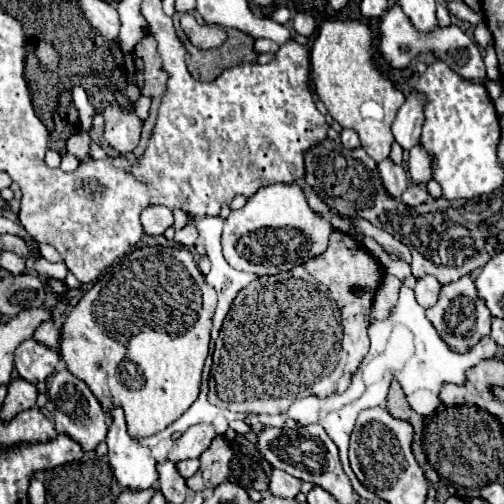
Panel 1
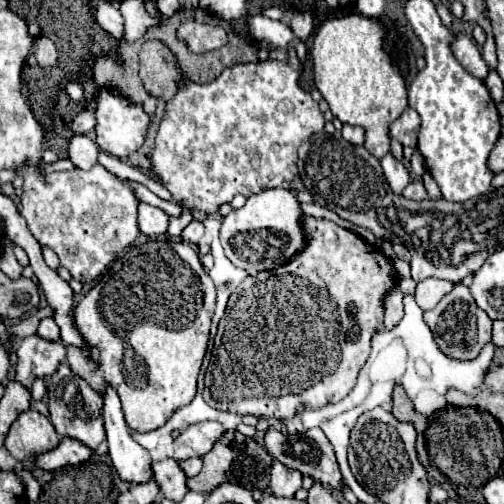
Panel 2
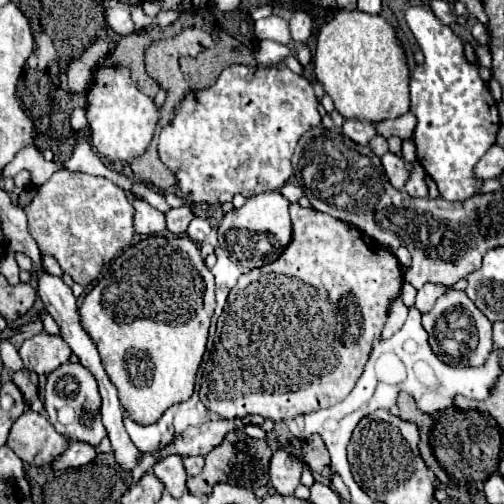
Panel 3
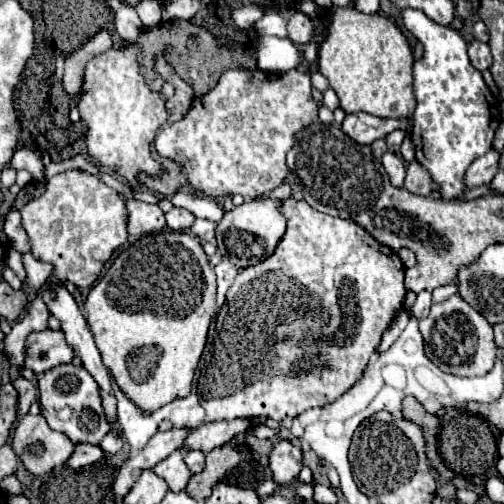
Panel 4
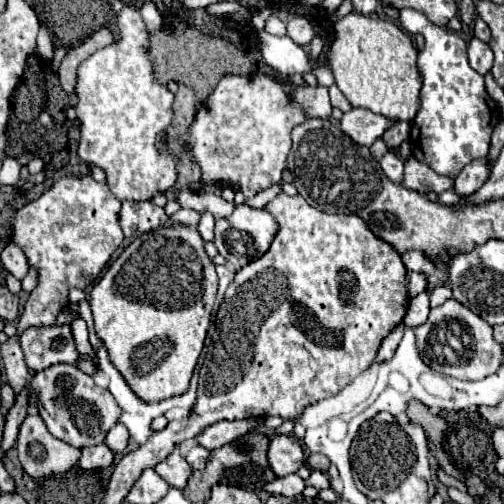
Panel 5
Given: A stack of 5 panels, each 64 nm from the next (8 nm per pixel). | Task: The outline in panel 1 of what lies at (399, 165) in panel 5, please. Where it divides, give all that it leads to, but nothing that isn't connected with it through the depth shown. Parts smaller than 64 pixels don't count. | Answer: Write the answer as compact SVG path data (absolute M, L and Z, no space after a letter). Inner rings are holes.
M390 158L382 160L378 164L378 172L380 172L380 180L384 184L384 190L392 196L392 198L400 198L402 192L408 188L408 174L402 166L394 164Z

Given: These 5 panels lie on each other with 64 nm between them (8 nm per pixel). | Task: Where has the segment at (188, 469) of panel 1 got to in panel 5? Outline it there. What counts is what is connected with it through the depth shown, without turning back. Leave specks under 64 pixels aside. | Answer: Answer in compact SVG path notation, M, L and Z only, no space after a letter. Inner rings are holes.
M194 446L190 452L188 452L188 456L186 456L186 462L190 464L190 468L192 470L202 470L204 466L206 466L206 458L208 458L208 450L206 448L202 448L202 446Z

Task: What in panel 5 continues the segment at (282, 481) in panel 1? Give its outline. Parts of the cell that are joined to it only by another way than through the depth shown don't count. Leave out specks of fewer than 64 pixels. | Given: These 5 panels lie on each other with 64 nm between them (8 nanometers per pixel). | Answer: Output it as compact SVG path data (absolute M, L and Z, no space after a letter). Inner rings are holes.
M274 436L270 438L270 450L268 450L268 462L270 468L278 478L298 472L298 468L304 464L302 446L292 436Z

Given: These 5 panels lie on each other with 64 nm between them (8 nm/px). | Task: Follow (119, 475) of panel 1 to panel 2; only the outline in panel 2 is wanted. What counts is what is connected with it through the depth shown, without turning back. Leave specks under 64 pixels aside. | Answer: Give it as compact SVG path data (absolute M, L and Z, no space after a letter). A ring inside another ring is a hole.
M112 388L104 394L104 422L106 422L106 442L112 466L124 482L144 484L152 480L152 460L146 448L142 448L128 430L120 398Z

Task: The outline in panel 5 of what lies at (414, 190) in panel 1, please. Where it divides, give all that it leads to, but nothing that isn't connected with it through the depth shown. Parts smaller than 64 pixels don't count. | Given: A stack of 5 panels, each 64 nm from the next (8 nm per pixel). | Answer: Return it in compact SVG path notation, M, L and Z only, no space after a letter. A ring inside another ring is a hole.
M408 158L404 162L404 186L410 190L416 190L420 194L428 192L444 192L448 190L452 180L448 176L434 174L424 162L418 162L416 158Z

